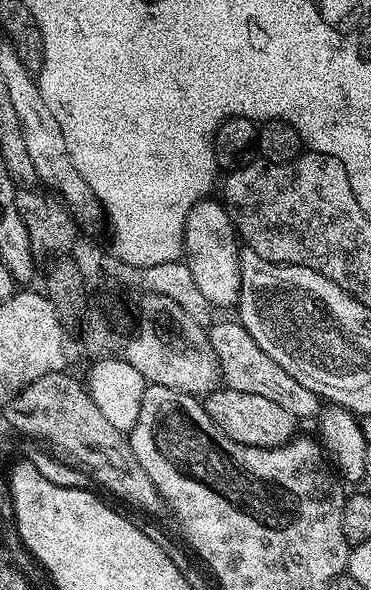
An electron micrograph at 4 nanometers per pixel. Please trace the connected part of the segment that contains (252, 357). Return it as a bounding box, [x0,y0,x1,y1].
[208,320,323,420]

